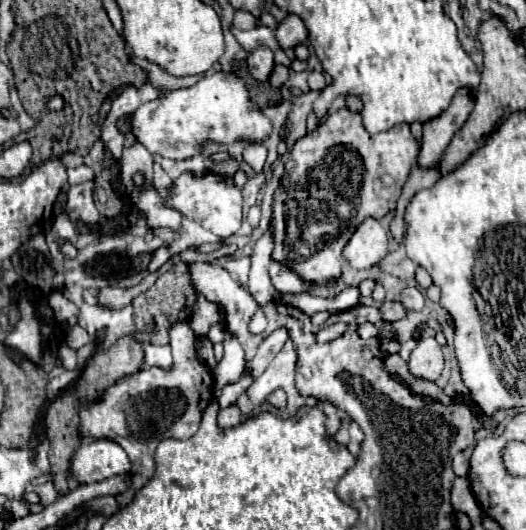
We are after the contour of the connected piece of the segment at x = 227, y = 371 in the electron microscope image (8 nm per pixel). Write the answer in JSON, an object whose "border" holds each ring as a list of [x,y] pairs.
{"border":[[[228,333],[226,339],[224,339],[224,357],[222,357],[222,361],[216,365],[216,369],[212,371],[214,385],[216,385],[218,389],[222,389],[224,385],[236,383],[236,381],[242,377],[244,367],[246,367],[244,351],[242,351],[238,339],[234,339],[234,335]]]}

